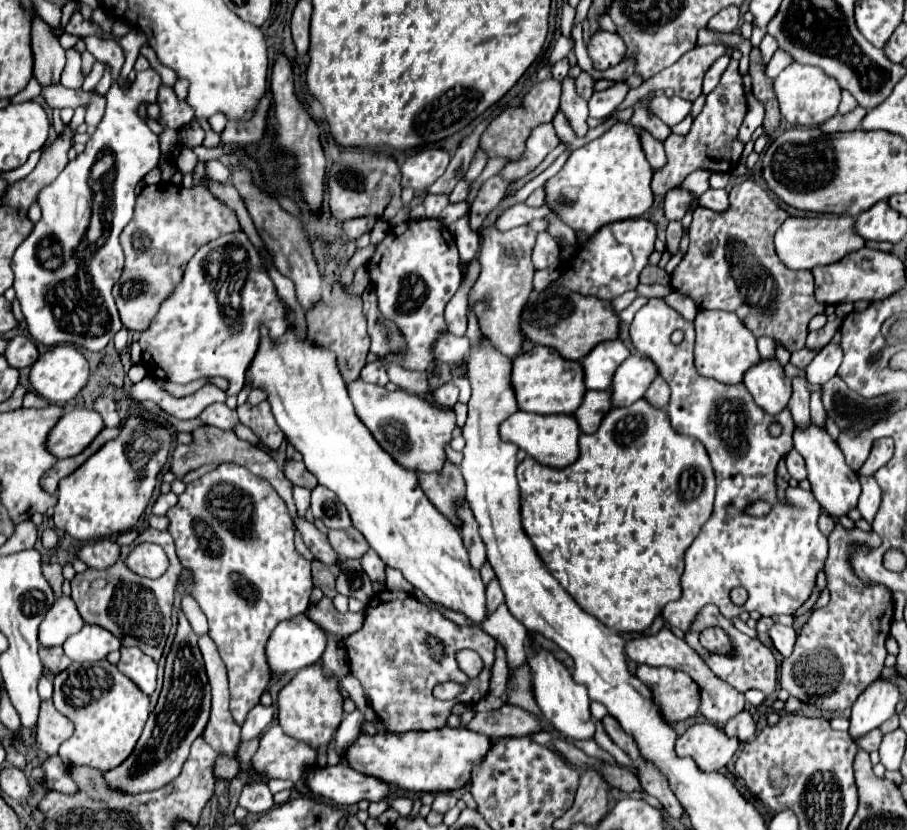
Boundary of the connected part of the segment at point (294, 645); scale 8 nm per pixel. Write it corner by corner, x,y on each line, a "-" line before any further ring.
299,614
297,618
289,620
289,622
281,622
281,626
277,626
265,646
265,656
267,656
267,664
271,668
271,674
283,674
283,672
297,672
305,666
311,666
315,662
321,660
323,650
327,646
327,638
325,632
309,620
307,614

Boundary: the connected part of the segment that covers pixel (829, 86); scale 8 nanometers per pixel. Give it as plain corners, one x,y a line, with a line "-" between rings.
793,64
787,66
777,78
775,78
775,94
779,98
781,114
789,124
797,126
819,126
831,116
837,114
837,106
841,102
841,86
835,78
827,76
821,68
815,66
801,66

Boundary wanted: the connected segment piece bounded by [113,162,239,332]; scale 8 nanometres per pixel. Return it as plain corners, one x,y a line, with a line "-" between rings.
199,162
197,170
195,170
195,186
193,188
187,190
183,186
163,182
163,186
157,186
157,184
145,186
141,190
141,194
137,196
135,214
133,214
131,222
125,226
125,230
121,234
121,246
123,246
123,252
125,252
125,268
123,268
123,274
121,274
119,282
113,286
113,296
115,296
115,302
117,302
119,314
121,314
121,322
133,332
145,332
149,328
149,324
155,318
155,314
159,312
163,300
169,298
169,294
183,280
183,272
185,272
187,262
195,256
195,252
203,244
207,244
207,242
211,242
211,240
215,240
215,238
219,238
227,232
239,230
239,222
237,222
235,212
229,210
225,204
221,204
199,182
205,176
207,176
205,164

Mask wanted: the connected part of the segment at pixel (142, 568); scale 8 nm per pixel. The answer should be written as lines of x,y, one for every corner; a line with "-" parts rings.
143,542
137,544
129,556
127,556
127,564
131,566
131,570
139,576
161,576
165,572
165,564
167,564
167,556
163,552
163,548
159,544
151,544
151,542

